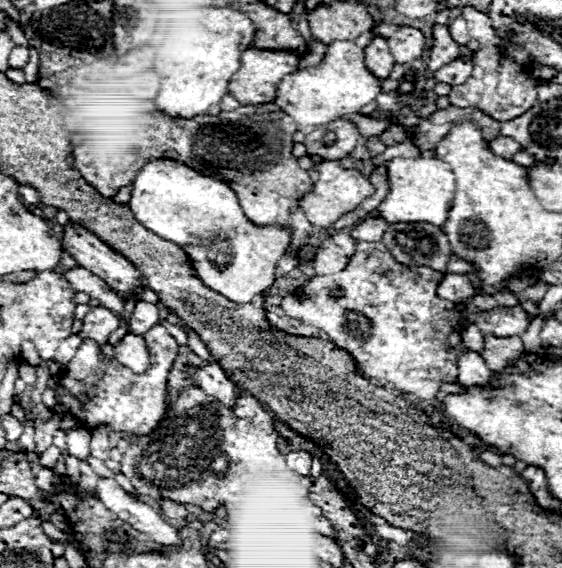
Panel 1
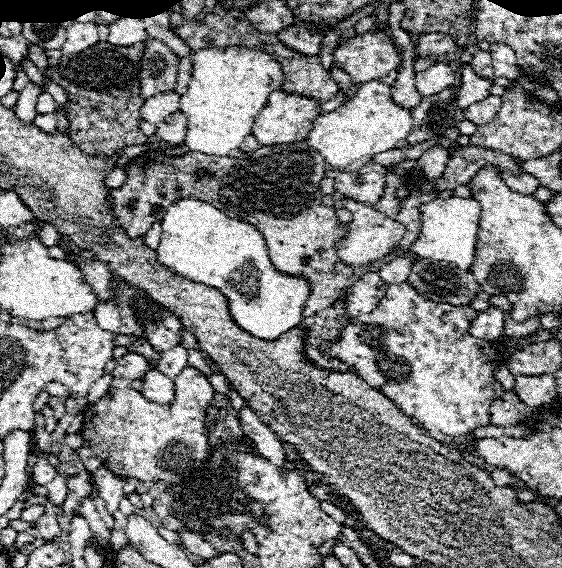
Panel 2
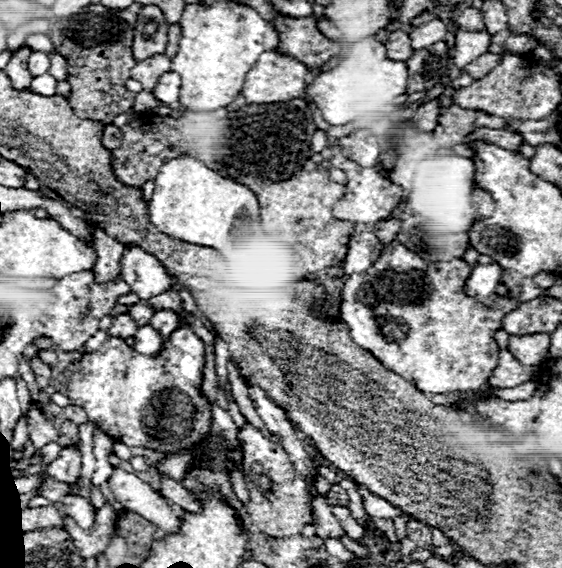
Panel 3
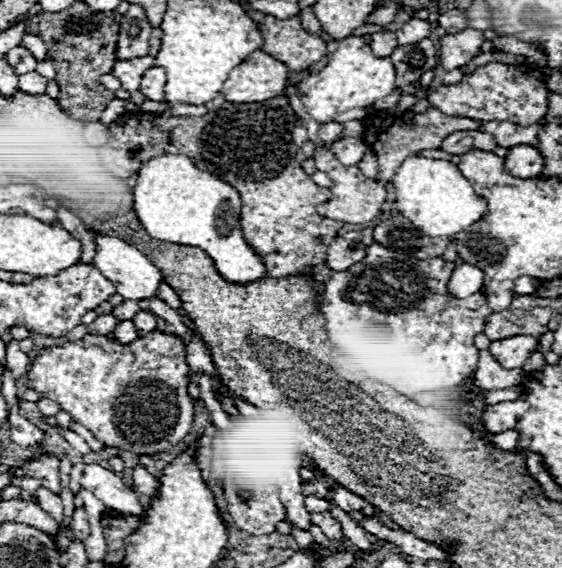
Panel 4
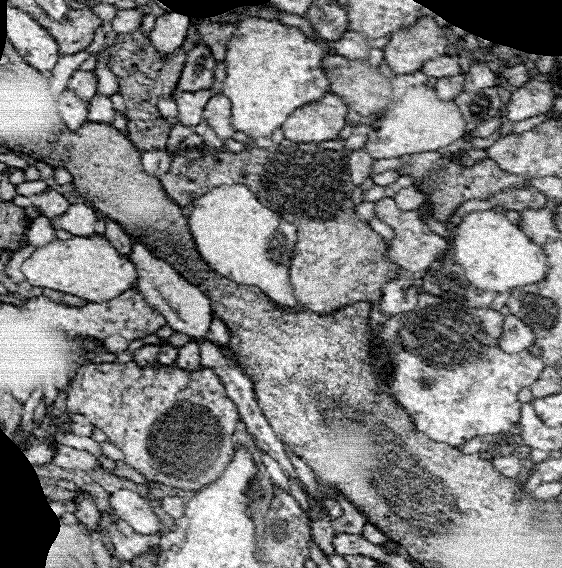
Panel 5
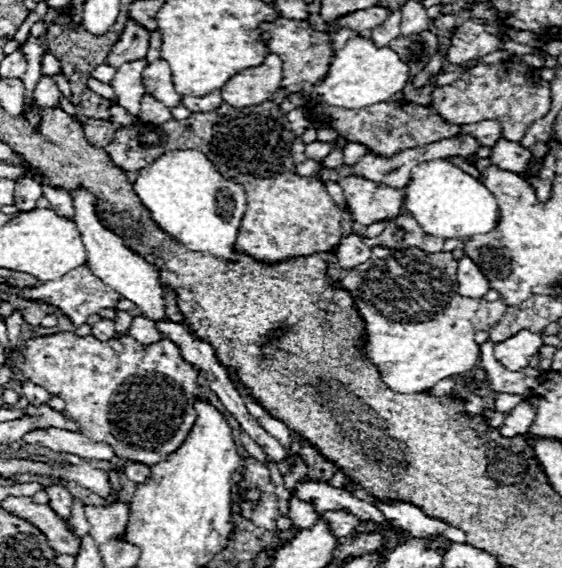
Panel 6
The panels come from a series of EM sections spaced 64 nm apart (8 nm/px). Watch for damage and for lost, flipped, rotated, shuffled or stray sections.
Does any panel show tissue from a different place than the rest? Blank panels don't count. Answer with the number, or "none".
none

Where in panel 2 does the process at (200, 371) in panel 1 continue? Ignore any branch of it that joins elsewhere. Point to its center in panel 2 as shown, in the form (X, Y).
(267, 444)

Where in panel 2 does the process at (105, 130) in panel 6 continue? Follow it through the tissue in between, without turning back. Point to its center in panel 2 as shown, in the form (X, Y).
(117, 178)

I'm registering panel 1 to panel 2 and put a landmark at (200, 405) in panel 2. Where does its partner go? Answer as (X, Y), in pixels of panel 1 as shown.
(170, 362)

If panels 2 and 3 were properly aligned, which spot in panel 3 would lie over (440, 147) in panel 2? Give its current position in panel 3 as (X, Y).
(432, 106)

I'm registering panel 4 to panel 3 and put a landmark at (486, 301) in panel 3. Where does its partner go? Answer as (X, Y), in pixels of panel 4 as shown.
(465, 303)

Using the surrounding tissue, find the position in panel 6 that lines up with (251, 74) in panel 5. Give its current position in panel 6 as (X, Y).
(186, 39)

